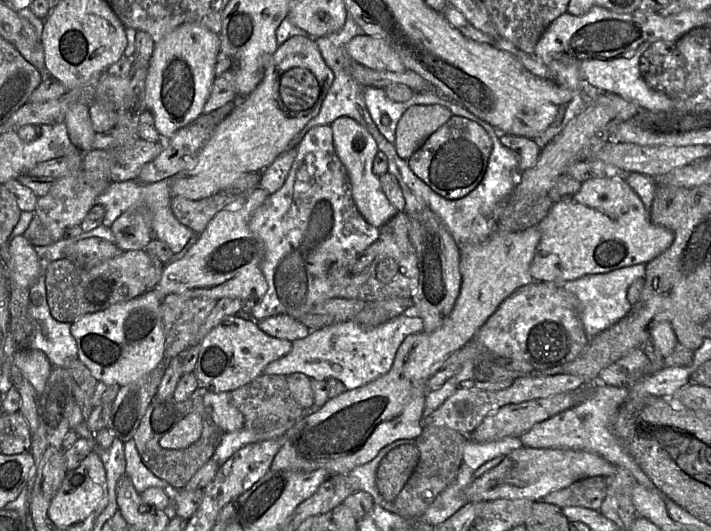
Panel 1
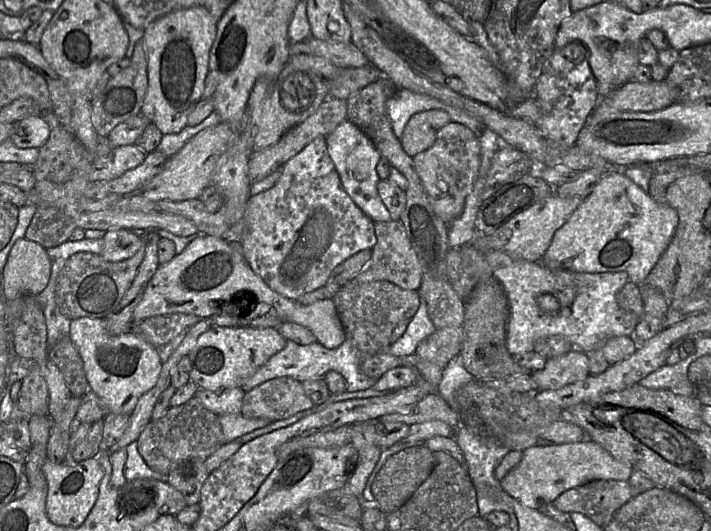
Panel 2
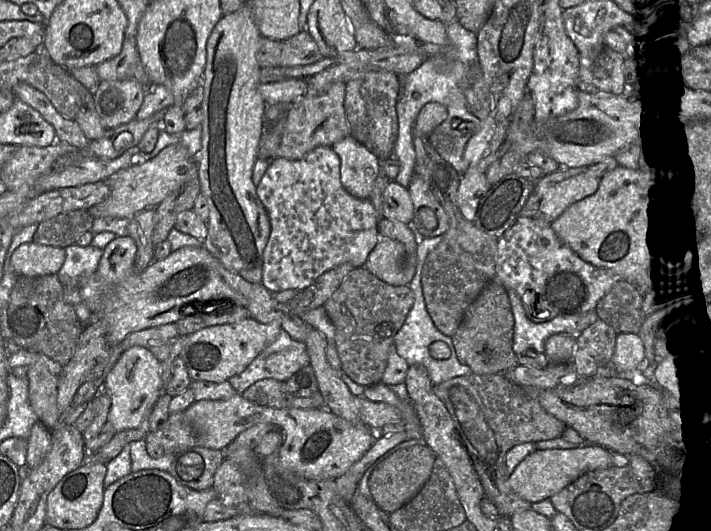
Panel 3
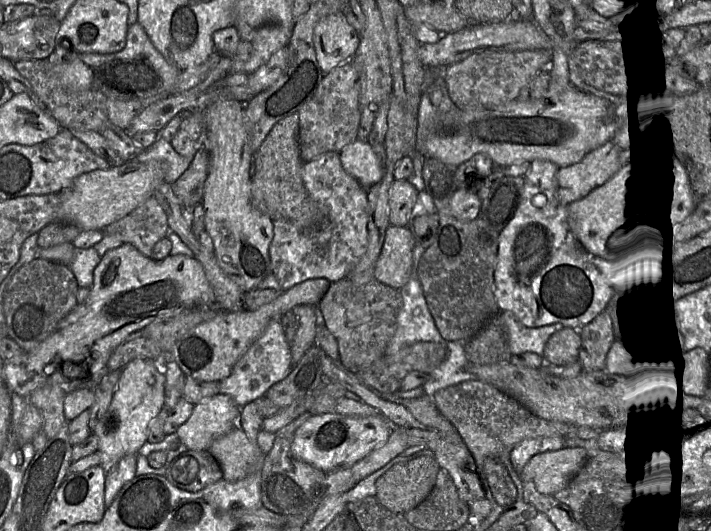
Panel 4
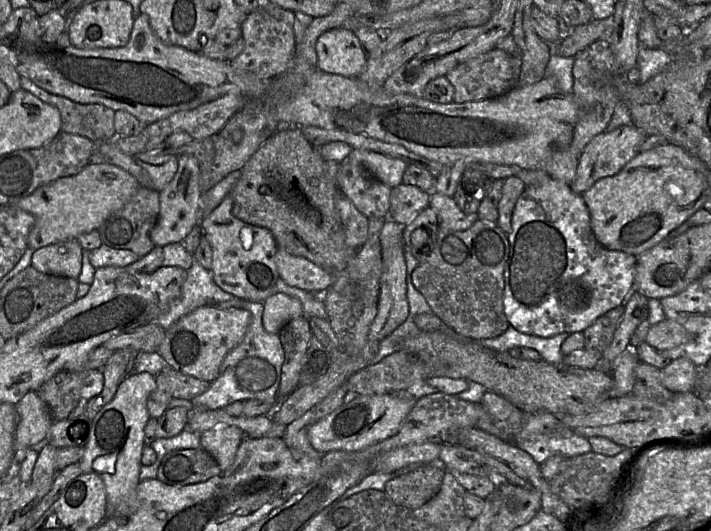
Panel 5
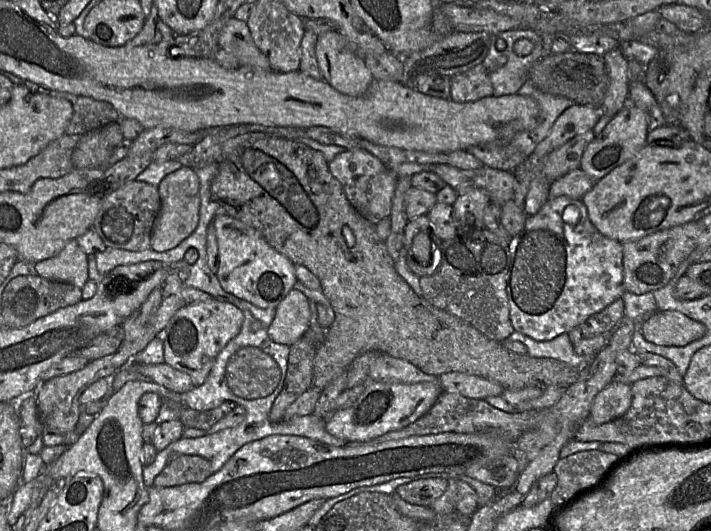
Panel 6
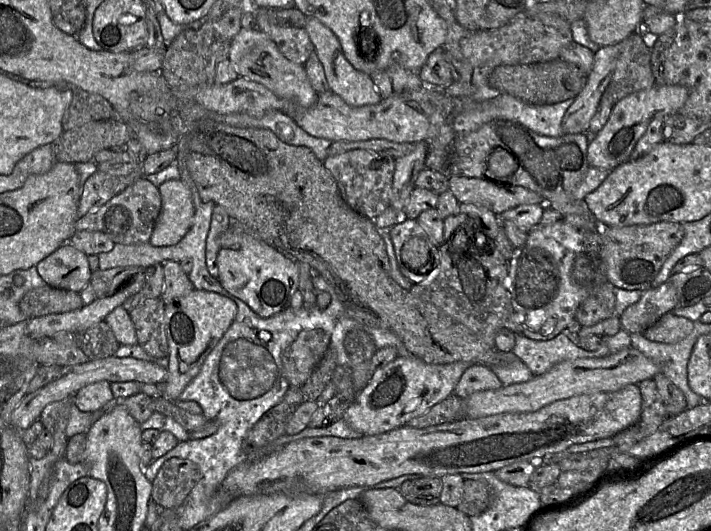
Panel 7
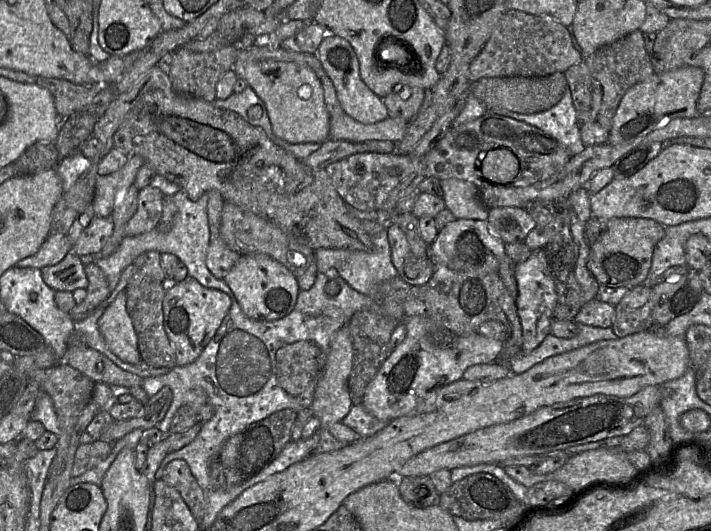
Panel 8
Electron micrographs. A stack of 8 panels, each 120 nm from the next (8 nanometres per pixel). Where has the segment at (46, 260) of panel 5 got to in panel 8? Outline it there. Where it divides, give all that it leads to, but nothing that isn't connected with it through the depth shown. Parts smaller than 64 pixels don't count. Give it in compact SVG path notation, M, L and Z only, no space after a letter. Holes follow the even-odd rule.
M73 251L59 263L41 269L44 282L55 291L73 292L88 287L84 264Z

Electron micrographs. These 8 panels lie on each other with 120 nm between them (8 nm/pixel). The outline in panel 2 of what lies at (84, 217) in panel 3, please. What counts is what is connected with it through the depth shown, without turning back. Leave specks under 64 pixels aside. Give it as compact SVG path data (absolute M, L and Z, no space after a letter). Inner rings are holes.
M39 207L25 233L25 239L54 248L70 240L77 228L73 220L55 207Z

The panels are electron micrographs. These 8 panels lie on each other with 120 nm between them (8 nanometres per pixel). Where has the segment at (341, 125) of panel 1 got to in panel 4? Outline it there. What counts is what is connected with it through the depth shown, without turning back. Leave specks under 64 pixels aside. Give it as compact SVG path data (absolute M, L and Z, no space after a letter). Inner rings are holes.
M354 140L344 146L339 155L344 170L362 187L369 188L381 180L379 158L368 141Z

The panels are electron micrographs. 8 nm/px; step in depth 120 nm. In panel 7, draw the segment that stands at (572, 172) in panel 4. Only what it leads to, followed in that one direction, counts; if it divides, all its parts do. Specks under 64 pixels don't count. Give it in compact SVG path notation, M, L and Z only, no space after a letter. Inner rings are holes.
M654 84L631 93L615 103L605 126L590 140L587 159L591 167L612 170L628 160L639 139L644 135L656 115L669 116L678 113L688 97L688 90L681 85Z

